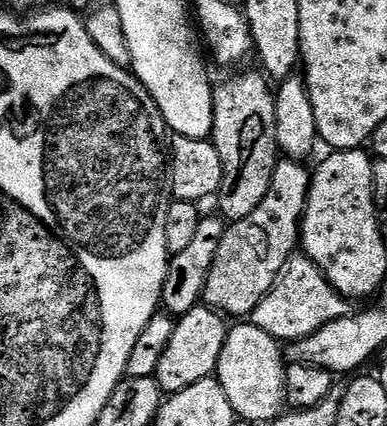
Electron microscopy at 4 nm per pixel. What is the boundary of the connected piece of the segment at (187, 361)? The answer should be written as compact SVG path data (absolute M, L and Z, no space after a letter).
M200 306L178 317L175 320L173 338L169 340L169 346L165 348L165 354L161 356L161 362L154 374L159 389L164 394L174 394L181 390L189 390L193 382L212 379L228 331L228 321L222 312L216 312L214 308Z

